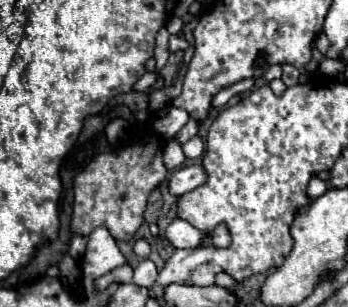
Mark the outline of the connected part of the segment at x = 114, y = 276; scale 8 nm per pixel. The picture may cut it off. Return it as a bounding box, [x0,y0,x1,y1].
[109,264,133,284]

